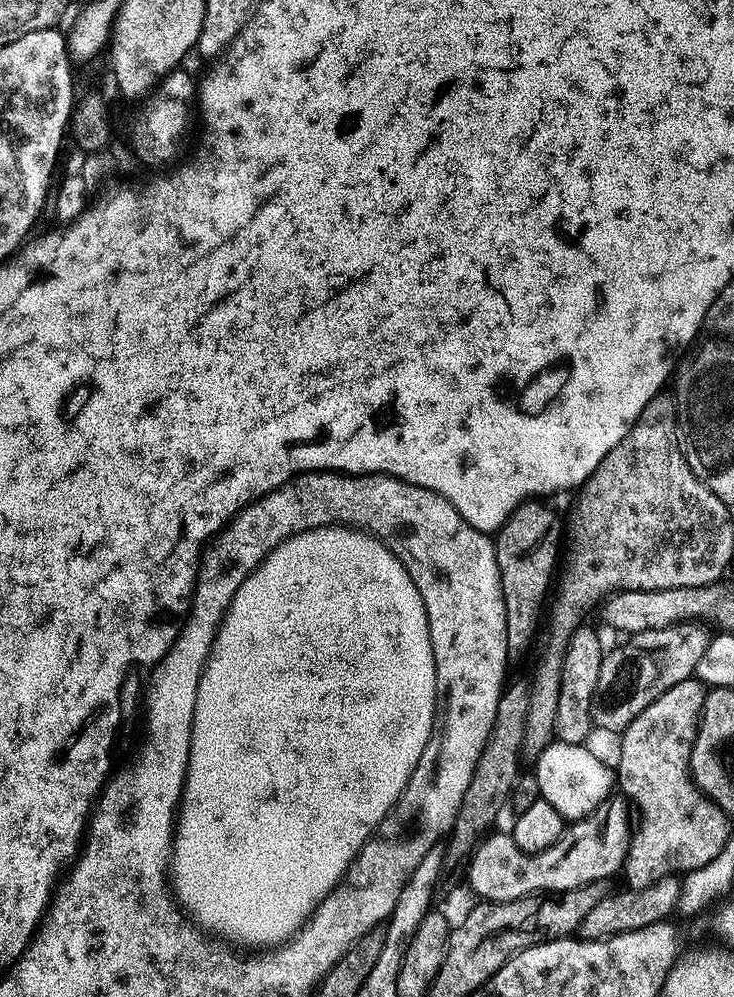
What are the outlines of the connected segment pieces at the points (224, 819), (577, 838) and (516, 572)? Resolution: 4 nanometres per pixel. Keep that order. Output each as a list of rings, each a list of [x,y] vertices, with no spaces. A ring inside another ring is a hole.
[[[339,522],[320,528],[305,528],[303,532],[294,532],[281,541],[238,586],[220,618],[212,648],[200,671],[192,711],[188,769],[184,772],[184,788],[180,791],[174,815],[172,848],[166,864],[170,873],[170,892],[183,915],[201,933],[221,936],[232,944],[245,944],[248,950],[267,949],[269,944],[264,936],[291,938],[297,935],[320,902],[343,881],[357,852],[403,794],[429,740],[433,739],[433,724],[438,711],[436,694],[436,667],[426,606],[403,562],[384,545],[383,540],[367,530]]]
[[[609,799],[603,811],[575,823],[555,847],[536,855],[523,853],[511,835],[497,833],[480,840],[470,856],[472,865],[466,883],[481,901],[497,904],[533,894],[569,892],[590,882],[612,878],[623,869],[630,845],[629,805],[620,800]]]
[[[534,500],[525,501],[512,512],[511,518],[500,528],[494,538],[500,584],[503,586],[503,596],[506,602],[507,658],[509,663],[512,664],[516,664],[523,658],[534,638],[535,632],[537,635],[539,631],[560,554],[560,546],[558,548],[558,542],[560,543],[562,538],[560,518],[557,518],[550,509],[540,504],[543,503]]]

